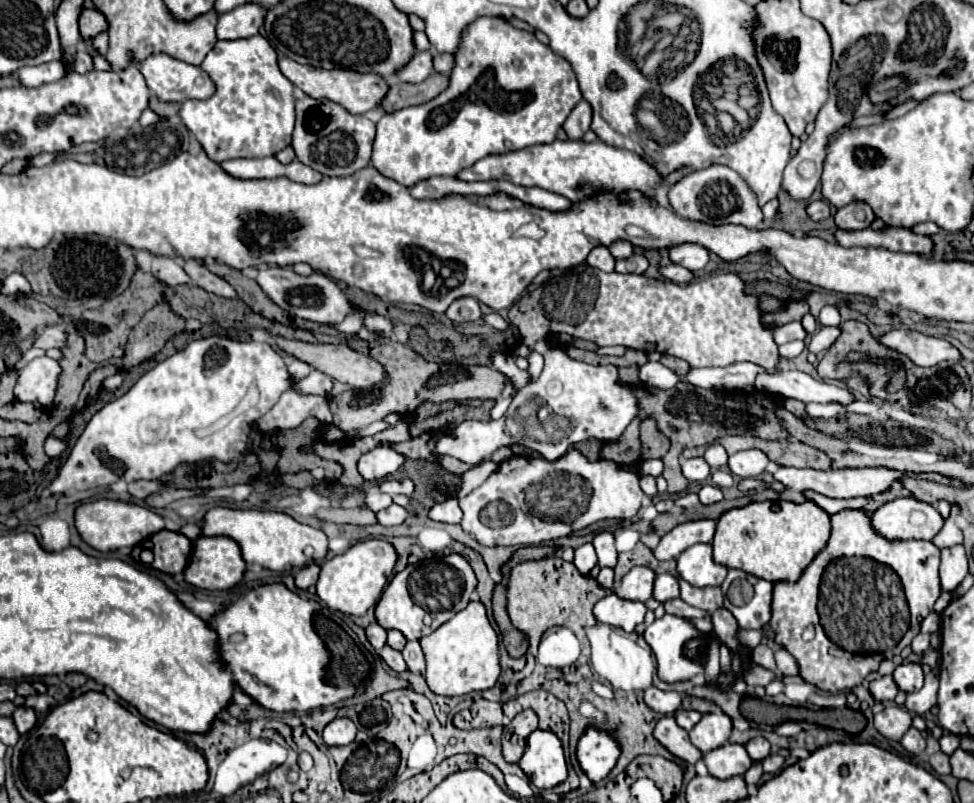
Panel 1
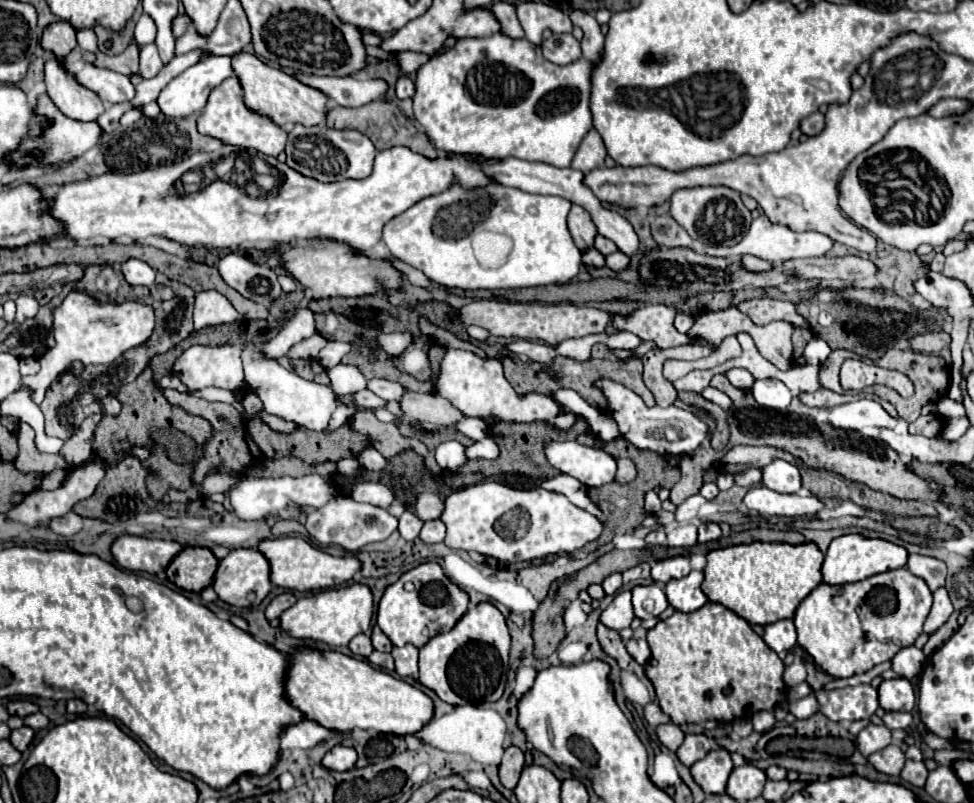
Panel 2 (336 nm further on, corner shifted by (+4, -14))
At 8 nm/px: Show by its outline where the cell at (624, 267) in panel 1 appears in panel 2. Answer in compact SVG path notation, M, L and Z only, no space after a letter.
M597 236L597 240L595 240L595 250L599 250L603 256L609 256L609 254L617 252L617 246L615 246L609 238L605 238L605 236Z

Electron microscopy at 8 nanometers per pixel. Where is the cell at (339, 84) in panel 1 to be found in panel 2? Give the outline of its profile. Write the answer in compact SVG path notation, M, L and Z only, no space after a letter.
M239 52L237 56L233 56L233 70L241 80L245 92L245 104L249 104L249 108L253 108L255 112L269 116L273 122L281 126L287 122L303 126L317 126L325 122L329 106L327 106L327 96L321 90L299 82L297 78L285 74L279 68L263 64L255 54L247 52Z

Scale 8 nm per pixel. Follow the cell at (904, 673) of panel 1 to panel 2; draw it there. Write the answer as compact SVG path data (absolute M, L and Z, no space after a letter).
M907 678L883 680L879 690L879 704L883 710L905 710L911 712L915 706L915 690Z

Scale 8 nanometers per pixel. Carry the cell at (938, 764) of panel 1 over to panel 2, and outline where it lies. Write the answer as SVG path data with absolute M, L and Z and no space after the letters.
M907 760L903 772L901 772L901 778L907 780L909 784L913 786L923 786L925 780L927 780L927 768L923 762L915 762L915 760Z

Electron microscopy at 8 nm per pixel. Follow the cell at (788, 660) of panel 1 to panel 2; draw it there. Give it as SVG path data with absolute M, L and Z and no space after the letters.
M793 662L791 666L785 668L785 672L783 672L783 682L791 688L791 686L797 686L799 682L803 682L805 676L807 676L807 672L805 672L803 662Z

